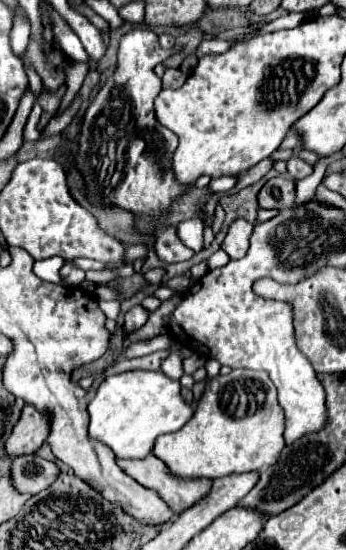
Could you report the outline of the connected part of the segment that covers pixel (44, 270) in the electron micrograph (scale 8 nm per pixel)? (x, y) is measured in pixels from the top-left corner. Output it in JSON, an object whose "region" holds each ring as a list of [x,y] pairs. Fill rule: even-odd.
{"region":[[[51,256],[51,258],[47,258],[47,260],[39,260],[39,262],[35,262],[35,266],[33,266],[33,272],[39,276],[39,278],[45,278],[45,280],[49,280],[49,282],[59,282],[61,284],[61,280],[59,280],[59,268],[63,266],[63,258],[61,256]]]}

